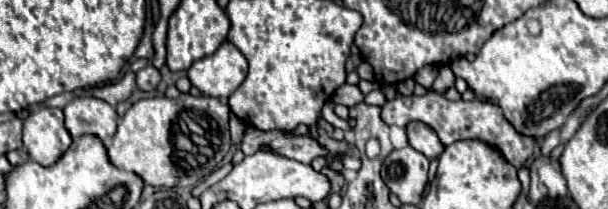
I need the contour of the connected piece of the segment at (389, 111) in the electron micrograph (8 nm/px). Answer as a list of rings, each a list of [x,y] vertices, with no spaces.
[[[430,91],[422,97],[398,95],[394,101],[388,101],[386,105],[382,105],[382,121],[386,125],[398,125],[398,127],[406,127],[412,121],[422,121],[438,133],[442,145],[452,145],[454,141],[464,141],[464,139],[472,139],[472,141],[480,139],[480,141],[488,143],[490,147],[498,149],[500,155],[508,163],[512,163],[514,167],[520,167],[526,159],[530,159],[532,149],[536,145],[534,139],[524,137],[524,135],[520,137],[520,133],[514,131],[514,127],[506,121],[506,117],[502,115],[498,105],[488,103],[488,101],[480,101],[480,99],[448,101],[440,93],[434,93],[434,91]]]

